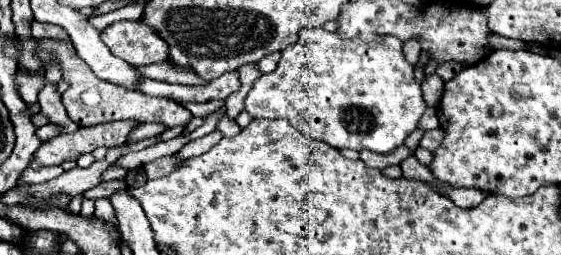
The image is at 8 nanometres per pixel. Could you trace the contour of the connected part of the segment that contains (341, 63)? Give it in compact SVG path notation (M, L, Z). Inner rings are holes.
M323 28L301 30L299 42L281 52L277 68L271 74L263 74L245 98L245 112L253 118L285 118L305 136L333 148L353 148L359 152L367 148L379 154L401 146L417 128L425 108L421 86L415 82L413 66L403 58L403 42L399 38L383 38L383 44L347 42Z

